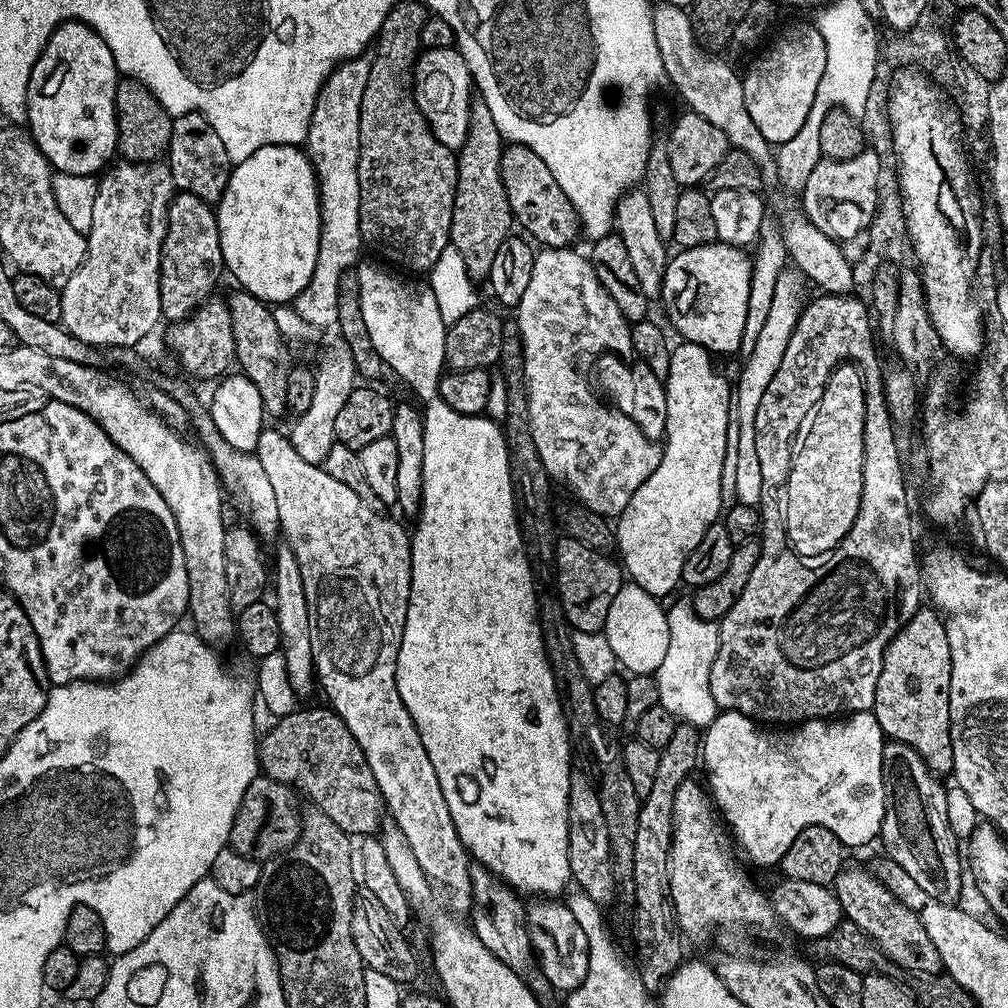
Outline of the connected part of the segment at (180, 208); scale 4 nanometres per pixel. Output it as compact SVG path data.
M177 191L168 207L166 238L160 255L160 315L165 321L184 320L213 295L226 269L213 205L189 192Z

